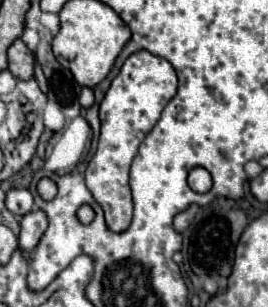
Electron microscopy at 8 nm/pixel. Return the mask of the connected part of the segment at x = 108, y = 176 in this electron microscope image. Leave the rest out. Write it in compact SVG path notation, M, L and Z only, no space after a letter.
M139 50L125 60L121 72L113 78L99 106L101 136L95 156L89 160L85 180L93 198L105 210L107 226L113 232L123 232L131 224L133 218L133 202L129 188L131 160L137 154L137 148L143 142L145 134L157 124L163 108L175 94L177 94L177 74L173 66L161 56L155 56L147 50Z

